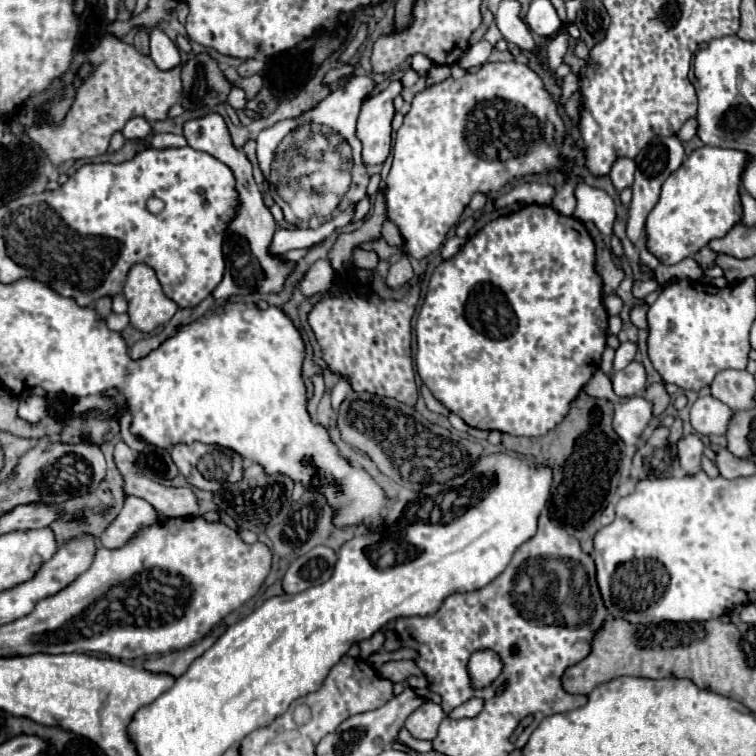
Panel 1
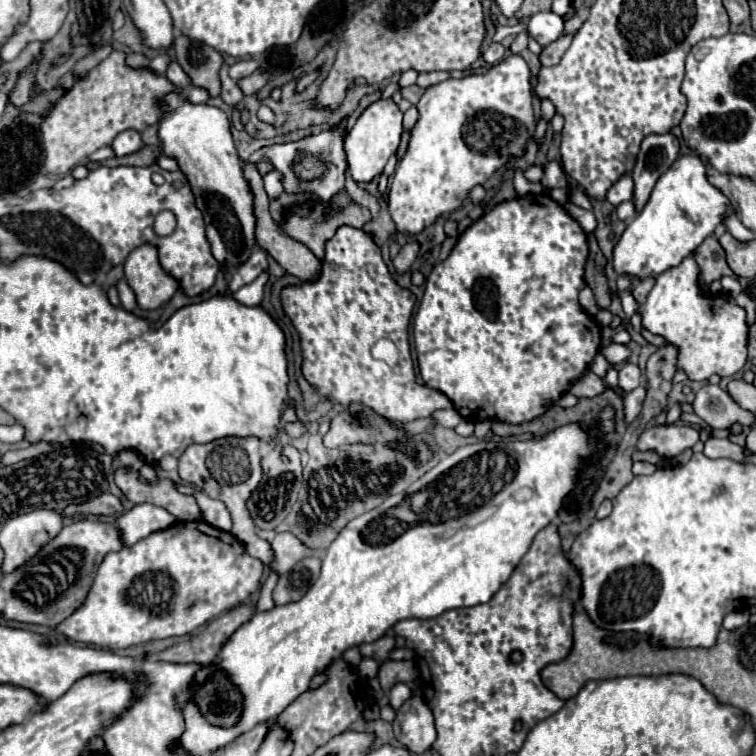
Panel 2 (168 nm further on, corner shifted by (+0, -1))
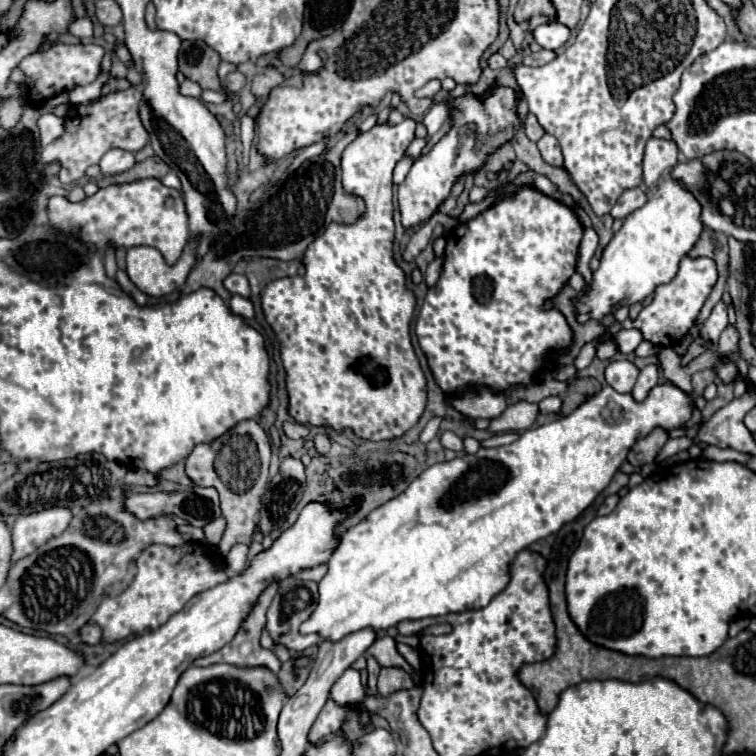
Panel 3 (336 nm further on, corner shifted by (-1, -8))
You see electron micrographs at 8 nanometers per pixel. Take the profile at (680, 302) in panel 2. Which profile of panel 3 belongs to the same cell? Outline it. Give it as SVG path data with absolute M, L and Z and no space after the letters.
M684 256L684 260L680 262L680 270L674 276L674 280L658 286L654 292L654 300L648 306L644 306L642 312L634 320L626 318L622 322L622 328L640 330L644 340L650 340L656 346L662 346L662 348L664 346L670 346L670 348L676 346L680 342L680 338L688 332L692 322L696 320L696 314L702 308L712 286L716 284L716 278L718 278L718 270L716 270L714 260Z

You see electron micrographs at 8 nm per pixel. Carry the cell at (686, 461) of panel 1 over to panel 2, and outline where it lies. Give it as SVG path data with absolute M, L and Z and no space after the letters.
M655 425L637 439L639 451L657 451L663 457L675 457L699 441L699 431L689 425Z

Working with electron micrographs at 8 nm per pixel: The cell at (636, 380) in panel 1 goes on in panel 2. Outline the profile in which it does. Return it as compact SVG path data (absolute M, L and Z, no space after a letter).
M623 363L621 367L619 367L619 387L623 389L623 391L631 391L631 389L635 389L637 385L641 383L641 371L639 371L639 367L637 365L633 365L633 363Z

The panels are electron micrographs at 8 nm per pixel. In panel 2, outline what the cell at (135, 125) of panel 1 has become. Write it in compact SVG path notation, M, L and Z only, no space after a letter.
M123 131L119 133L113 143L111 143L111 149L115 153L115 157L125 157L125 155L131 155L135 151L139 151L143 147L141 143L141 135L137 131Z

